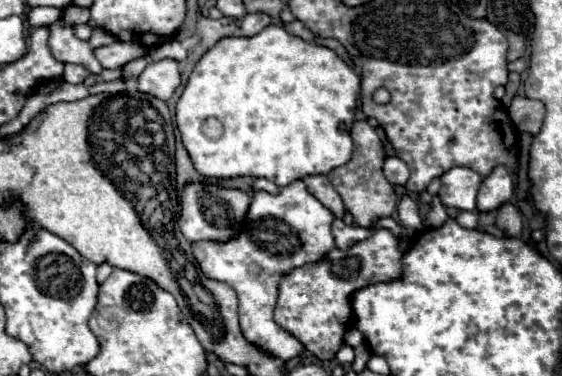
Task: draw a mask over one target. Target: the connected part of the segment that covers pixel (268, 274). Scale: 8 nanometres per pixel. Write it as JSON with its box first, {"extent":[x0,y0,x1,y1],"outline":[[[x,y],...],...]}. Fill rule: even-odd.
{"extent":[192,181,336,359],"outline":[[[294,181],[292,185],[284,187],[280,195],[256,191],[246,225],[236,239],[228,243],[192,243],[192,251],[200,263],[202,273],[214,281],[228,283],[238,293],[240,327],[250,343],[282,359],[294,359],[300,355],[302,343],[278,327],[272,317],[278,297],[278,283],[284,273],[290,273],[300,265],[320,261],[330,249],[336,247],[330,233],[332,221],[334,215],[314,195],[308,193],[306,185],[302,181]]]}

